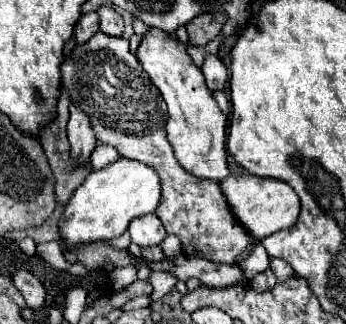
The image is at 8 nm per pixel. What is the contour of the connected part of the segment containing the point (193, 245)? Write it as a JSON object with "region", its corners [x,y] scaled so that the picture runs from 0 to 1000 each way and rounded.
{"region":[[[283,99],[260,130],[220,142],[208,173],[191,179],[173,210],[179,272],[197,272],[202,309],[260,358],[283,438],[329,451],[353,488],[439,512],[462,543],[468,611],[445,660],[468,679],[486,722],[520,735],[532,784],[595,796],[607,809],[676,815],[728,735],[676,679],[630,568],[561,549],[514,506],[474,401],[480,321],[457,278],[445,278],[434,241],[422,241],[399,179],[370,154],[370,123],[318,117]]]}

